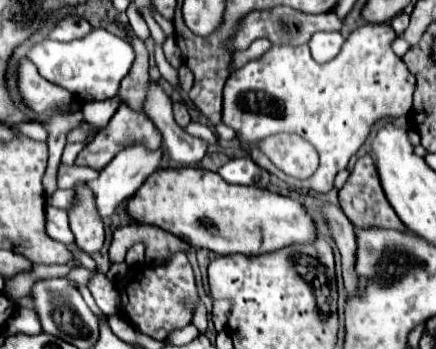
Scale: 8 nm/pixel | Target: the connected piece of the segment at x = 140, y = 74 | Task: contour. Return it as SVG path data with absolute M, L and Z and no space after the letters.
M130 37L130 45L134 47L136 59L134 59L134 67L122 79L118 95L132 109L142 109L142 101L144 101L144 95L146 95L146 89L148 89L148 83L150 83L150 75L148 75L148 49L146 49L144 41L138 39L138 37Z

